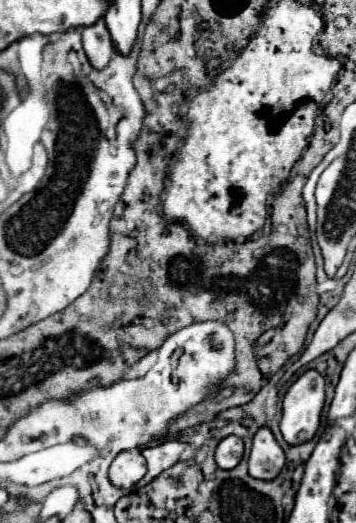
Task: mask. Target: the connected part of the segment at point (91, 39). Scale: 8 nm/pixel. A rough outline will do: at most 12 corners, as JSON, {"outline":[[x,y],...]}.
{"outline":[[103,19],[83,29],[89,63],[101,71],[115,49]]}

